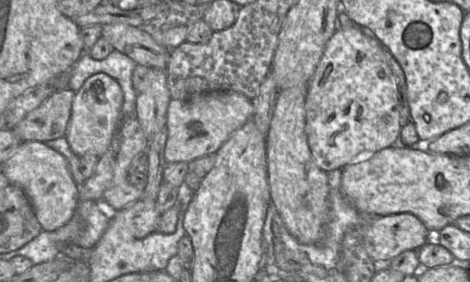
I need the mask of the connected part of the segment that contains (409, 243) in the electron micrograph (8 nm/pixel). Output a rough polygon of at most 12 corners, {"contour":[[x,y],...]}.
{"contour":[[411,213],[372,218],[364,245],[377,264],[427,243]]}

